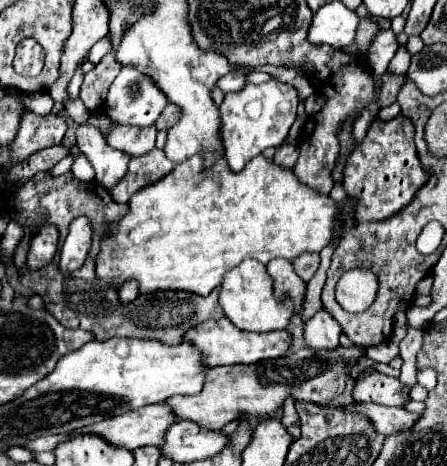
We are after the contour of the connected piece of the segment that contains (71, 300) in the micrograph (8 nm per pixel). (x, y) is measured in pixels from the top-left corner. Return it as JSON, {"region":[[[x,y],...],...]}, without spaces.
{"region":[[[99,247],[89,249],[89,255],[81,269],[71,273],[61,273],[57,261],[53,261],[47,269],[33,273],[23,281],[35,295],[43,299],[45,309],[65,327],[91,331],[97,341],[107,341],[111,337],[131,337],[131,339],[151,339],[161,341],[165,345],[177,345],[183,341],[183,335],[195,325],[207,319],[221,319],[223,309],[219,309],[219,293],[211,291],[207,297],[199,297],[183,291],[165,291],[155,293],[151,297],[137,297],[129,305],[121,305],[117,289],[109,289],[103,281],[95,277],[95,257]]]}

